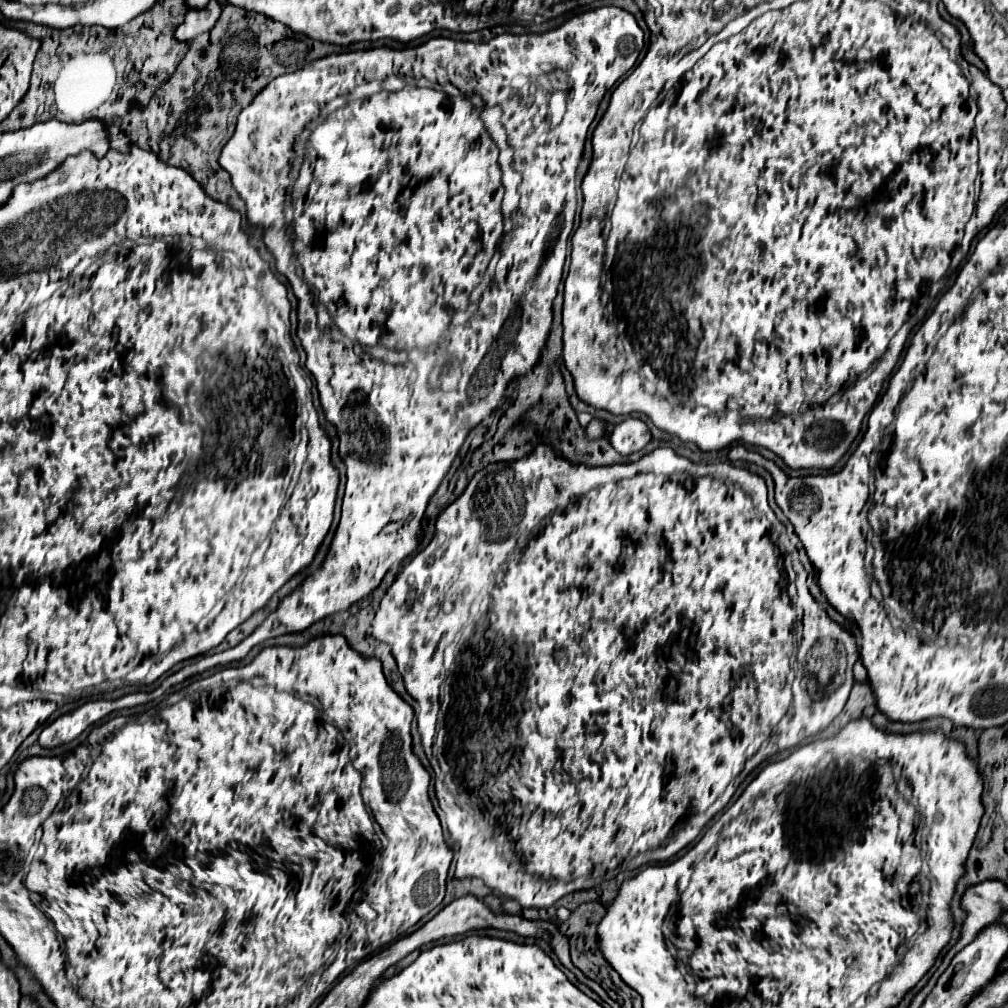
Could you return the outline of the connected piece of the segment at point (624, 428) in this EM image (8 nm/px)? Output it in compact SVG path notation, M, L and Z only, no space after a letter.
M635 417L625 419L623 423L619 423L613 433L611 433L611 445L615 447L615 451L619 451L621 455L631 455L641 451L647 443L651 441L651 431L649 427Z

